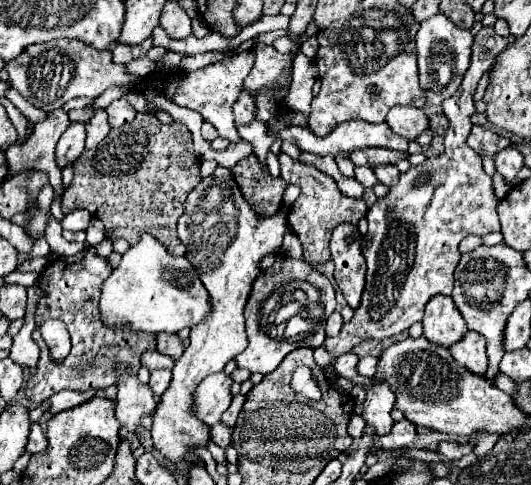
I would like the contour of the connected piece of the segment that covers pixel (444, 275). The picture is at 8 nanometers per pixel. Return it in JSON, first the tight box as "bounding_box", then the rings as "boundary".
{"bounding_box":[323,28,507,358],"boundary":[[[493,28],[479,30],[473,42],[471,66],[459,92],[441,104],[443,114],[449,120],[443,154],[433,156],[431,162],[427,158],[423,164],[411,166],[399,176],[397,186],[391,186],[389,194],[367,210],[367,284],[353,320],[343,324],[337,336],[323,340],[323,348],[335,358],[363,340],[389,338],[401,334],[411,324],[421,322],[425,304],[433,296],[451,296],[453,272],[461,258],[459,242],[469,234],[483,236],[487,232],[499,232],[499,218],[495,214],[499,200],[493,194],[491,176],[481,168],[481,156],[467,146],[467,136],[471,130],[471,116],[475,114],[473,94],[477,82],[493,68],[495,58],[503,48],[507,48],[507,38],[497,36]]]}

